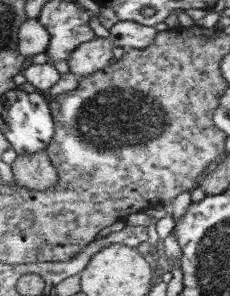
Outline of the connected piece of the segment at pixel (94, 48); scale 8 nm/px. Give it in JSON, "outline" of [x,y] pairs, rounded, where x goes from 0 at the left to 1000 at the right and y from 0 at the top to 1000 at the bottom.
{"outline":[[[409,125],[343,149],[291,196],[296,240],[348,264],[470,226],[487,203],[491,149],[470,128]]]}

